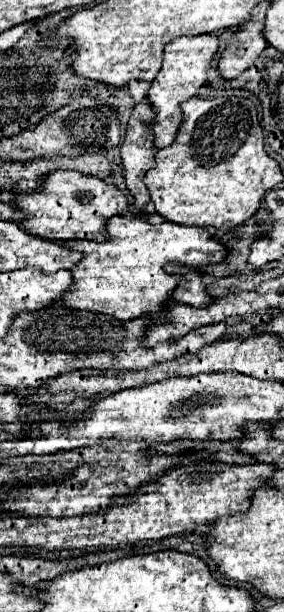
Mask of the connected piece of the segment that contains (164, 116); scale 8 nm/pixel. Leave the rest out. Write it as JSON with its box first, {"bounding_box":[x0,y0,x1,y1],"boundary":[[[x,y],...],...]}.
{"bounding_box":[147,34,219,148],"boundary":[[[199,34],[199,36],[183,36],[175,38],[165,46],[165,56],[163,56],[163,68],[159,70],[157,78],[151,82],[151,88],[147,92],[151,106],[157,112],[155,120],[155,146],[165,148],[169,146],[179,132],[179,124],[183,120],[181,112],[181,102],[195,96],[201,86],[207,84],[207,72],[211,70],[215,56],[219,50],[219,38],[215,34]]]}

